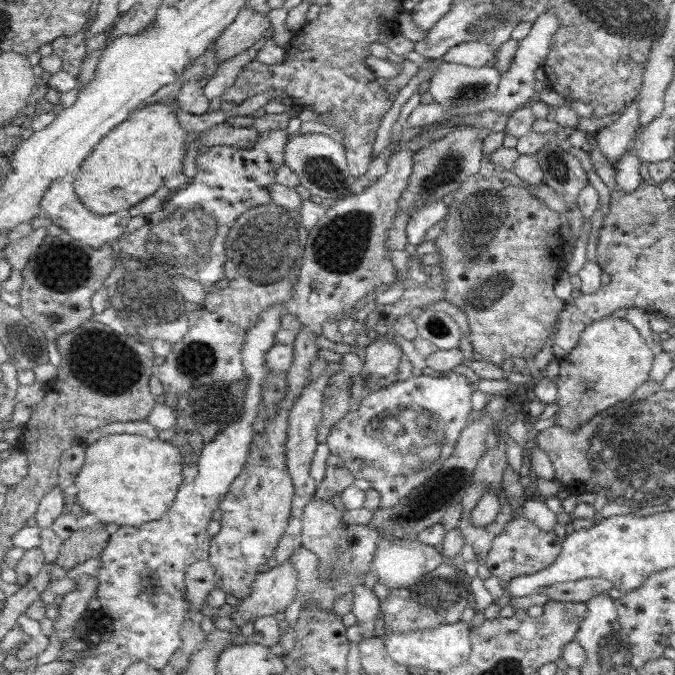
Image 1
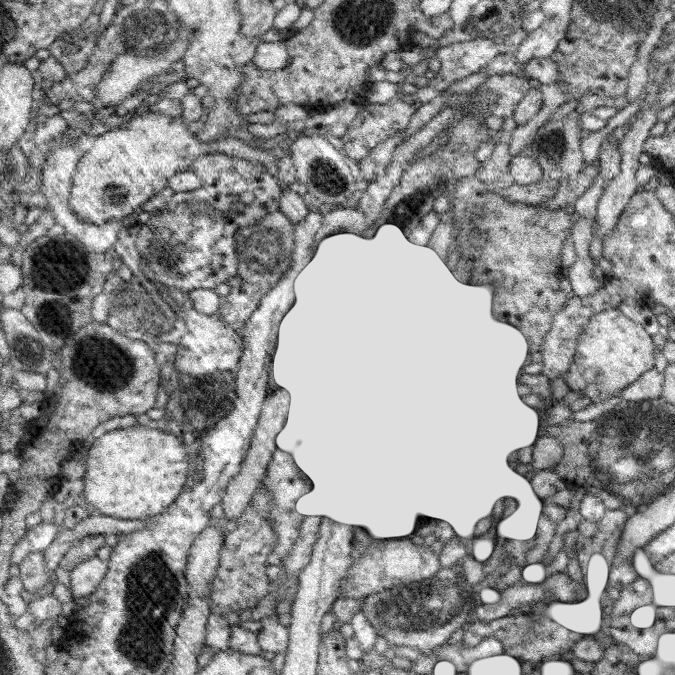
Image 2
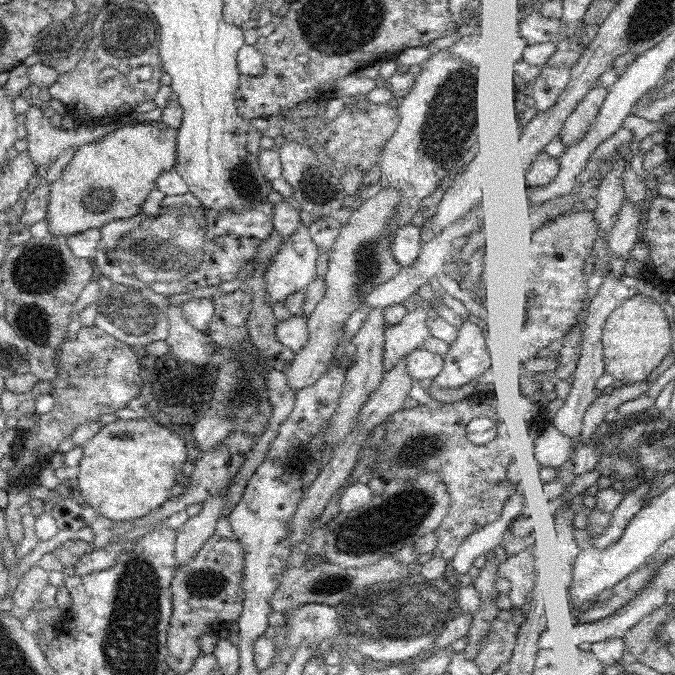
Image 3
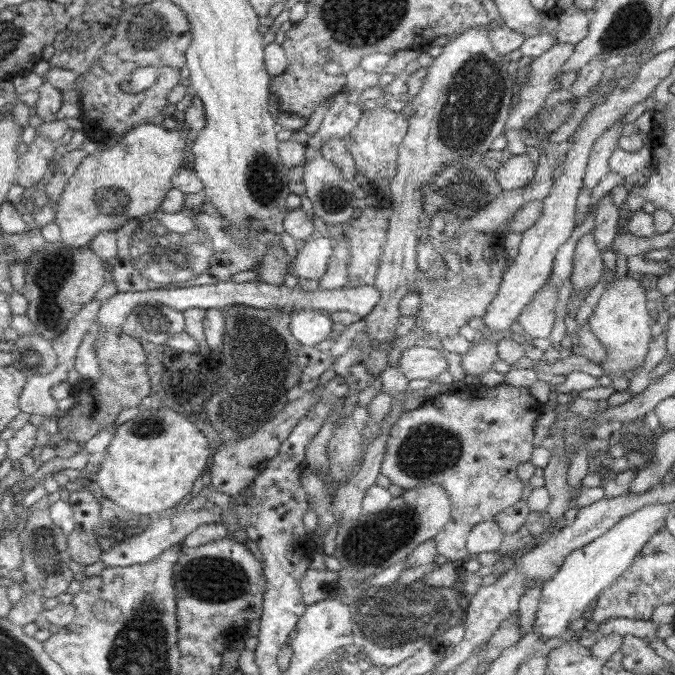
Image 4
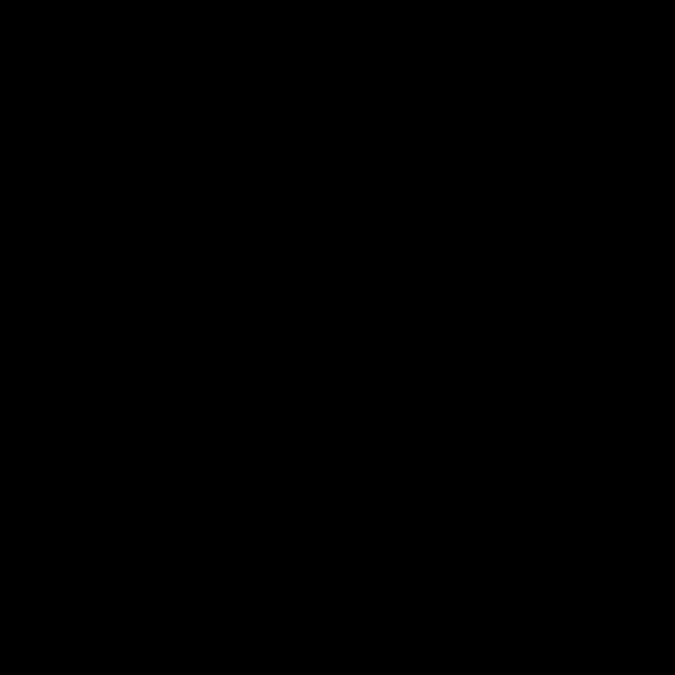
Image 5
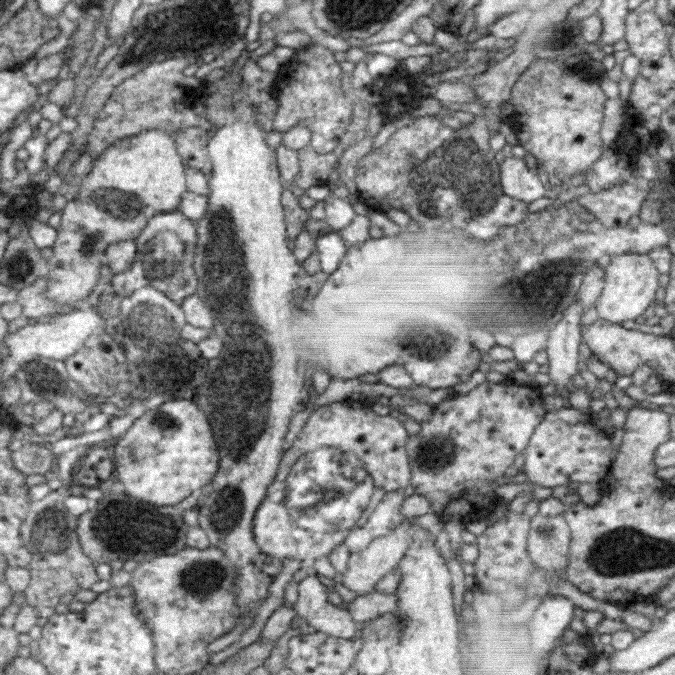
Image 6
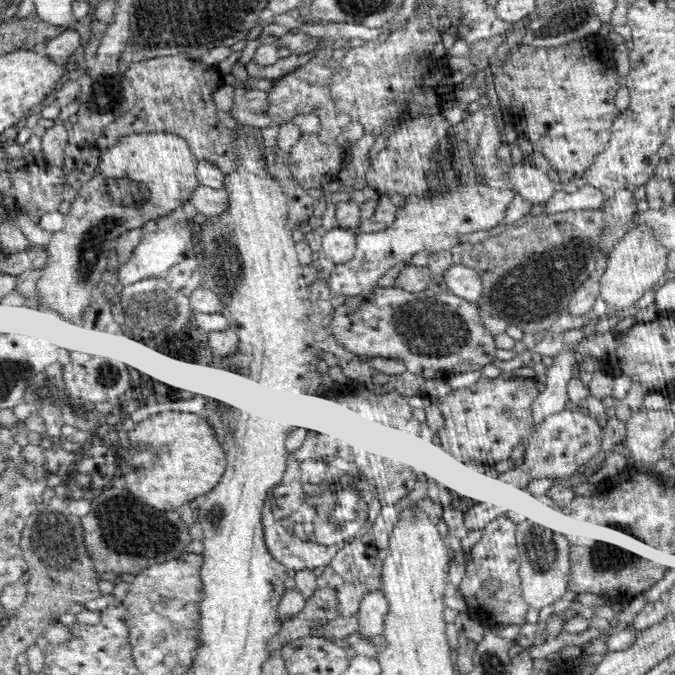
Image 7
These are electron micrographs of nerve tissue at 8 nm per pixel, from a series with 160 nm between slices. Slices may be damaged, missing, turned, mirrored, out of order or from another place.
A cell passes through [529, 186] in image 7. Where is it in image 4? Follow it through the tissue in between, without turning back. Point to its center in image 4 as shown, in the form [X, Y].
[519, 171]

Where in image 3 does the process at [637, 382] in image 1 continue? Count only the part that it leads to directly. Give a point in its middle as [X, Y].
[638, 338]

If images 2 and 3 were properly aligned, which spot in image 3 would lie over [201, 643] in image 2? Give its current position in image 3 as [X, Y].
[186, 645]

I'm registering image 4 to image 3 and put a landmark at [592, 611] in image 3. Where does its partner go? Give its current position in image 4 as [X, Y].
[583, 612]

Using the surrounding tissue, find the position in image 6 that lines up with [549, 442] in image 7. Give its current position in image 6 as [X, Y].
[546, 451]

